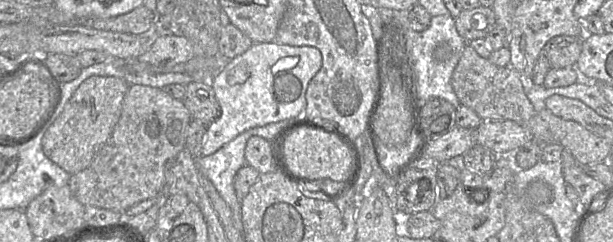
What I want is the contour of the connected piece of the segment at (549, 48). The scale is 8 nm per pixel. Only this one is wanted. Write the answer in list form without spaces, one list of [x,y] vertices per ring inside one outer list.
[[[556,36],[541,50],[552,69],[575,67],[582,49],[582,37]]]

